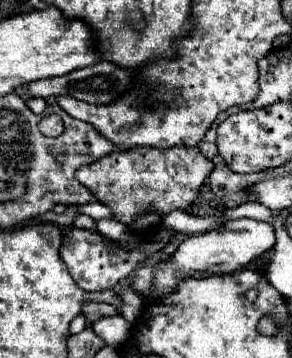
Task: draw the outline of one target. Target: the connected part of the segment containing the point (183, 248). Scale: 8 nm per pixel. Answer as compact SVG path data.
M240 218L240 220L226 220L224 224L216 226L214 230L208 230L204 234L188 236L180 242L176 252L168 256L168 260L158 262L154 268L154 290L150 290L152 296L166 296L172 290L178 288L178 284L186 278L192 278L196 272L200 274L232 274L240 268L246 268L250 262L260 258L264 252L272 250L276 244L274 226L270 222L260 222L252 218Z

